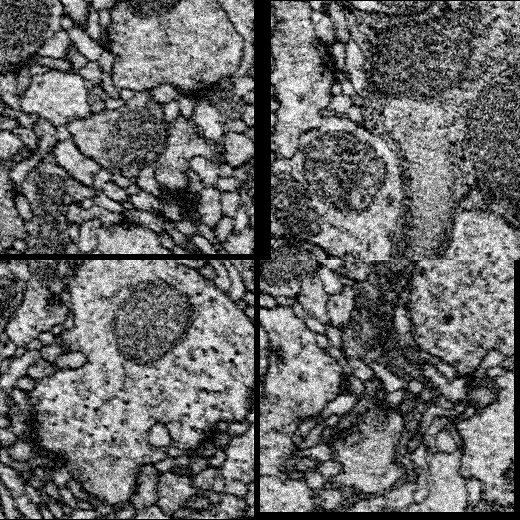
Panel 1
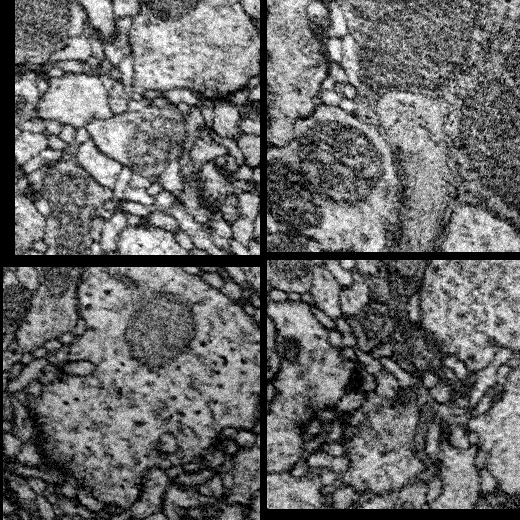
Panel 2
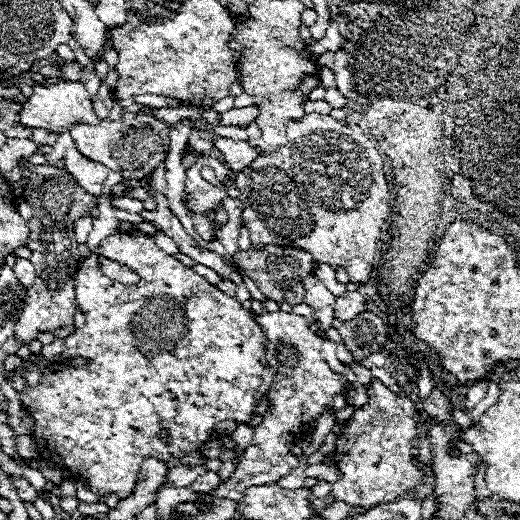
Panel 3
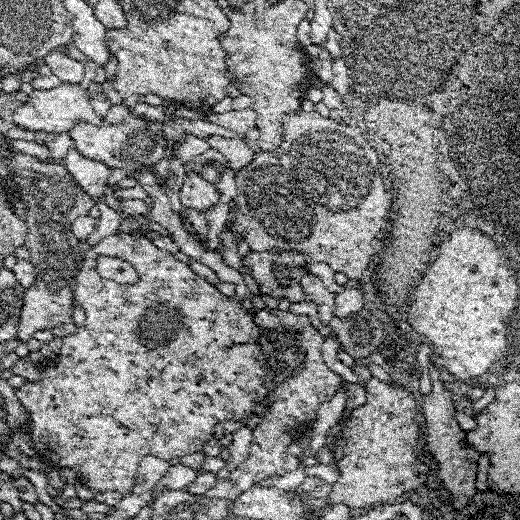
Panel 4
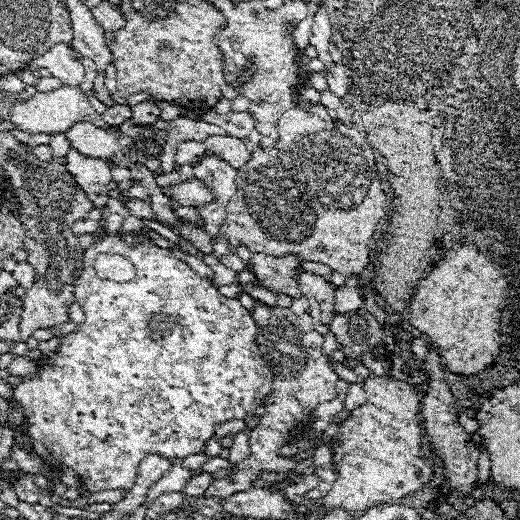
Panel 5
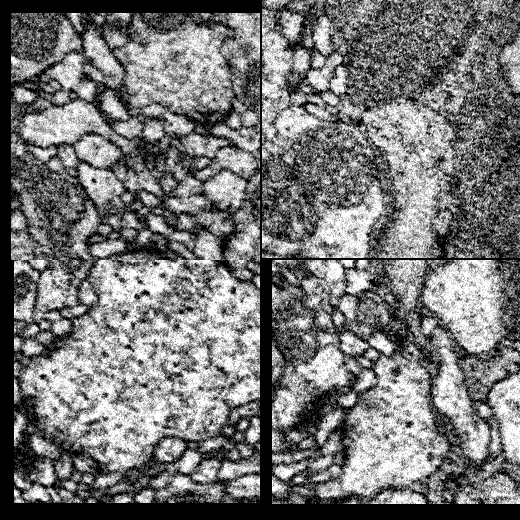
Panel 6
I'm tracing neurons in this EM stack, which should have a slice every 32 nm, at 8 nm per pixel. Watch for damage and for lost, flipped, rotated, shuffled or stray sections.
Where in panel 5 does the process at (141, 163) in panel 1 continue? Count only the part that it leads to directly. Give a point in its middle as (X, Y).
(130, 144)

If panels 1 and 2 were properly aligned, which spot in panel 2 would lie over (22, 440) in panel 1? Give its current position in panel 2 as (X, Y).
(31, 448)

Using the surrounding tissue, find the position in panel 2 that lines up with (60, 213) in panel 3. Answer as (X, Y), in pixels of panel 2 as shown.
(75, 208)

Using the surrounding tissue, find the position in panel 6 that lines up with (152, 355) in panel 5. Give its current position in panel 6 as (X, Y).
(166, 338)

